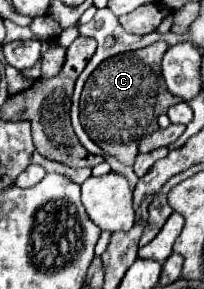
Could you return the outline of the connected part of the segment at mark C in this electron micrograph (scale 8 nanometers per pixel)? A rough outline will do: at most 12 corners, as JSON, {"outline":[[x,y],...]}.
{"outline":[[166,41],[102,61],[84,85],[82,127],[134,165],[158,115]]}

